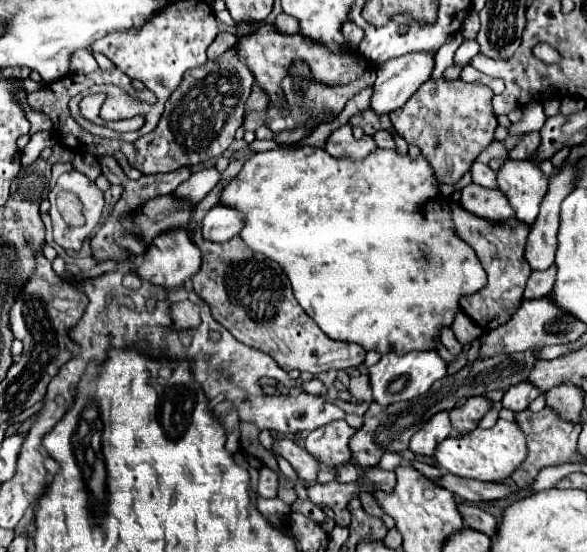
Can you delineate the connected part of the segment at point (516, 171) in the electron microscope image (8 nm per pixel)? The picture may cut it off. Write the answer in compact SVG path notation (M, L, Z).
M509 159L497 171L497 183L513 205L515 217L525 225L533 225L539 205L547 193L547 177L541 173L541 169L527 159Z

